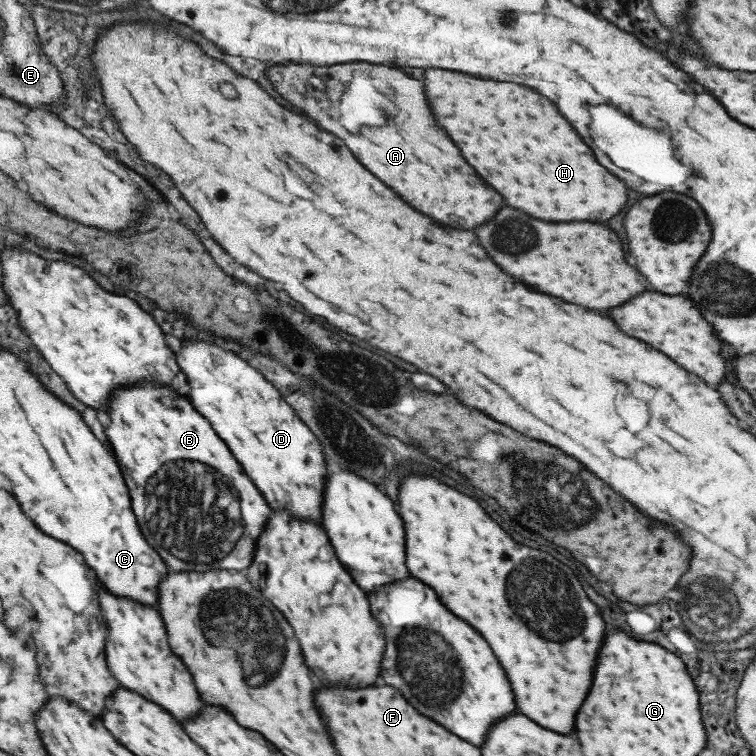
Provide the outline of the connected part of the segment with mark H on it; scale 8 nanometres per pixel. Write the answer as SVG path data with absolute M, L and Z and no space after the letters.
M433 68L425 72L425 90L437 124L451 136L461 152L465 152L469 164L473 164L473 168L477 168L477 172L505 196L509 206L553 222L589 220L589 216L591 222L603 222L625 208L627 186L597 162L593 150L583 142L559 108L533 88L511 82L477 80L469 74Z

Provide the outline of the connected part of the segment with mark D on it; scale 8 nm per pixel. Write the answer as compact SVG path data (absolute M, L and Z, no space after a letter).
M185 340L176 356L181 370L189 378L192 403L201 408L201 414L207 416L213 428L227 442L237 460L244 466L245 472L269 500L273 510L287 508L292 514L297 512L297 516L305 516L305 519L317 520L315 523L324 525L322 508L325 502L325 481L329 472L323 456L323 446L319 438L311 432L311 427L301 420L296 409L273 386L273 381L269 381L249 362L245 362L239 354L205 340Z

